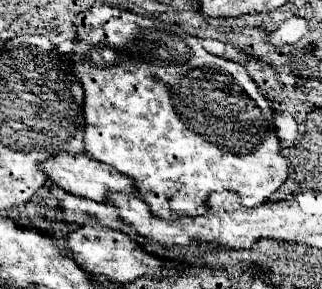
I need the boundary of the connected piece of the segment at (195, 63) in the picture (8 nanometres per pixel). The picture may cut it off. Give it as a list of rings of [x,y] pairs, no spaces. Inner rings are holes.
[[[183,32],[183,34],[177,34],[177,38],[181,38],[181,42],[189,46],[189,54],[185,54],[185,58],[177,62],[177,66],[173,66],[173,62],[161,62],[161,58],[149,58],[149,62],[145,62],[145,58],[121,58],[121,62],[117,62],[117,50],[109,50],[109,48],[107,48],[107,60],[97,60],[97,66],[89,66],[89,62],[73,62],[71,58],[71,64],[73,64],[71,72],[83,86],[83,94],[85,94],[85,102],[83,102],[85,154],[97,162],[113,166],[115,170],[131,178],[135,184],[137,196],[149,206],[153,216],[163,218],[163,220],[167,220],[171,212],[179,216],[197,216],[203,210],[201,202],[205,202],[205,198],[211,192],[223,192],[223,190],[237,192],[241,196],[241,206],[253,208],[253,206],[263,204],[267,196],[271,196],[287,180],[287,174],[289,174],[287,162],[279,154],[279,138],[273,134],[275,124],[273,124],[273,110],[269,106],[269,100],[257,90],[257,84],[253,80],[251,80],[251,86],[245,86],[245,80],[249,78],[249,74],[241,64],[233,64],[225,58],[209,54],[195,36],[189,36]]]

